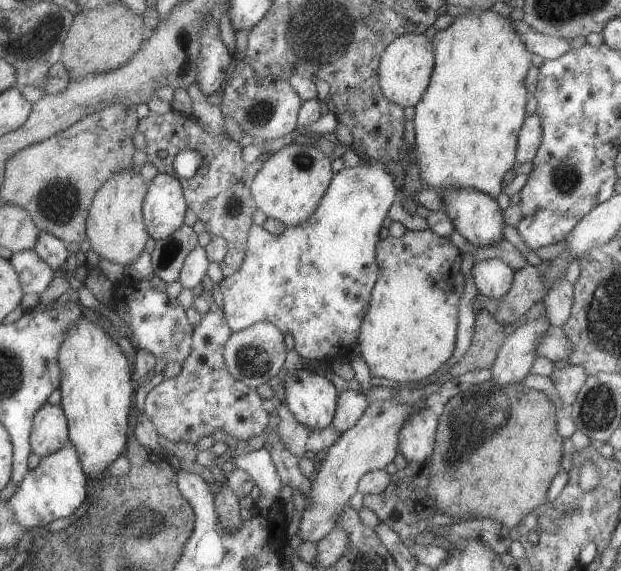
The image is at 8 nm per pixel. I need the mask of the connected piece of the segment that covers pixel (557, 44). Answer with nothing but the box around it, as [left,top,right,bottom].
[514,21,570,60]

